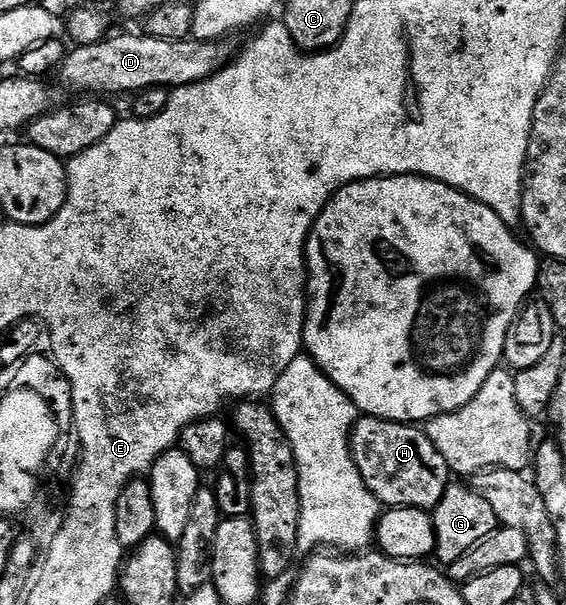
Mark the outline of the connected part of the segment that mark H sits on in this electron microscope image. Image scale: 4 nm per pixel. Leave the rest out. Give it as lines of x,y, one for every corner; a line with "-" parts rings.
361,416
353,426
351,443
353,463
357,465
357,471
363,476
367,488
377,497
382,507
410,506
432,511
439,500
443,500
443,492
451,484
451,471
447,460
439,456
439,448
431,444
420,425

